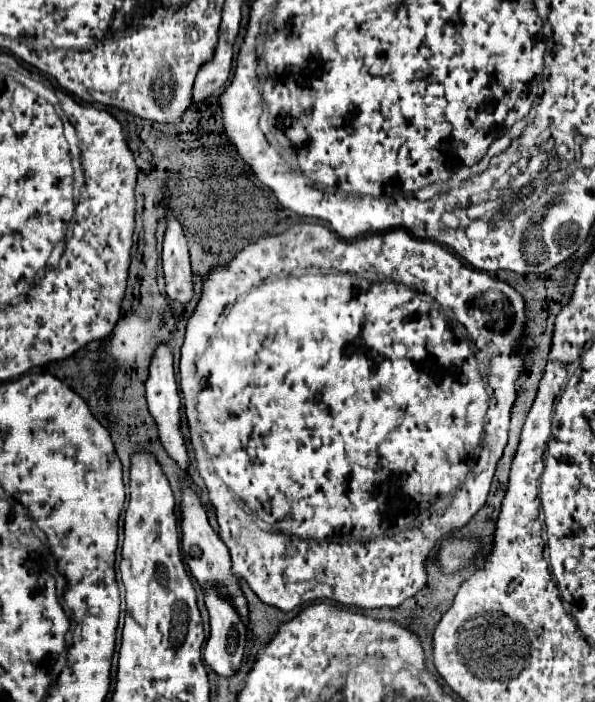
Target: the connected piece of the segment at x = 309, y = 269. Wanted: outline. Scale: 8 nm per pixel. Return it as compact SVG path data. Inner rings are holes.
M309 217L310 223L299 223L289 227L287 231L279 233L279 235L269 235L269 237L261 237L255 243L249 243L247 247L243 247L227 265L219 265L213 267L205 277L203 277L203 285L201 285L201 299L195 305L195 311L191 313L191 317L187 319L187 331L185 331L185 343L181 347L181 393L183 393L183 405L185 405L185 415L187 415L187 425L189 425L189 433L191 433L191 449L195 453L195 461L197 461L197 471L203 477L207 489L209 489L209 499L217 511L217 521L219 521L219 535L223 539L223 543L229 547L231 553L231 563L233 563L233 573L237 577L243 577L249 587L257 593L257 597L273 607L279 607L281 611L293 611L301 605L307 605L311 601L335 601L341 603L345 607L363 607L363 609L373 609L373 607L397 607L401 605L405 599L413 597L419 589L425 587L427 583L427 557L433 551L433 547L445 539L451 537L453 533L457 533L459 529L463 529L467 525L467 521L483 507L481 503L487 499L489 487L491 487L491 479L497 467L497 461L503 455L505 443L507 443L507 433L509 433L509 419L511 419L511 409L515 405L517 399L517 379L521 375L521 371L525 371L525 359L521 361L521 341L527 337L527 317L525 317L525 301L523 297L507 283L493 279L491 275L465 267L453 253L449 253L445 247L433 243L433 241L419 241L415 237L411 237L405 229L391 229L391 231L383 231L383 233L371 233L365 235L363 239L343 239L339 235L335 235L327 221L321 221L314 217ZM487 291L499 291L501 293L501 313L491 313L491 307L487 307L487 303L483 301L483 295Z

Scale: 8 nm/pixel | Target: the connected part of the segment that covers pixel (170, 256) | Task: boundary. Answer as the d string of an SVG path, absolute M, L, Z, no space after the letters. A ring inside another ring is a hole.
M167 215L167 231L163 241L163 271L167 297L179 303L187 303L193 297L191 289L191 265L187 251L187 237L177 217Z

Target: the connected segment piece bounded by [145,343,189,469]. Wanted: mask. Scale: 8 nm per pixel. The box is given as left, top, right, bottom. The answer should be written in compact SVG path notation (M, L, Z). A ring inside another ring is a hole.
M159 343L159 347L155 349L155 355L151 359L149 365L149 379L147 379L147 403L149 403L149 411L153 415L153 419L157 421L159 427L159 439L163 443L163 447L167 449L169 457L175 459L175 463L185 469L189 465L189 457L187 457L187 447L183 443L183 435L179 431L179 409L181 409L181 399L179 399L179 391L177 391L177 381L175 381L175 369L173 369L173 353L171 347L167 343Z

